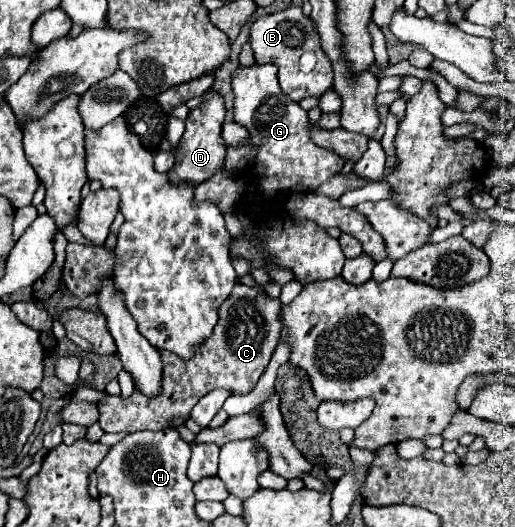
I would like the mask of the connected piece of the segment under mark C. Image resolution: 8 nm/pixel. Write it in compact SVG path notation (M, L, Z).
M236 282L232 294L222 302L220 312L218 312L218 322L210 334L210 338L206 338L194 352L192 358L182 360L180 356L176 356L174 352L168 350L160 350L162 356L162 390L158 396L154 398L146 398L142 396L142 392L138 388L134 388L132 396L124 398L122 394L114 396L114 394L106 394L100 402L98 402L98 412L100 412L100 426L104 432L136 432L136 430L164 430L164 428L172 428L172 422L178 418L188 418L190 410L194 408L194 404L208 394L210 390L216 388L226 388L236 396L248 394L256 382L260 380L262 372L266 370L270 356L278 344L278 332L280 332L280 324L278 324L278 308L280 308L280 298L270 298L262 286L246 286Z

